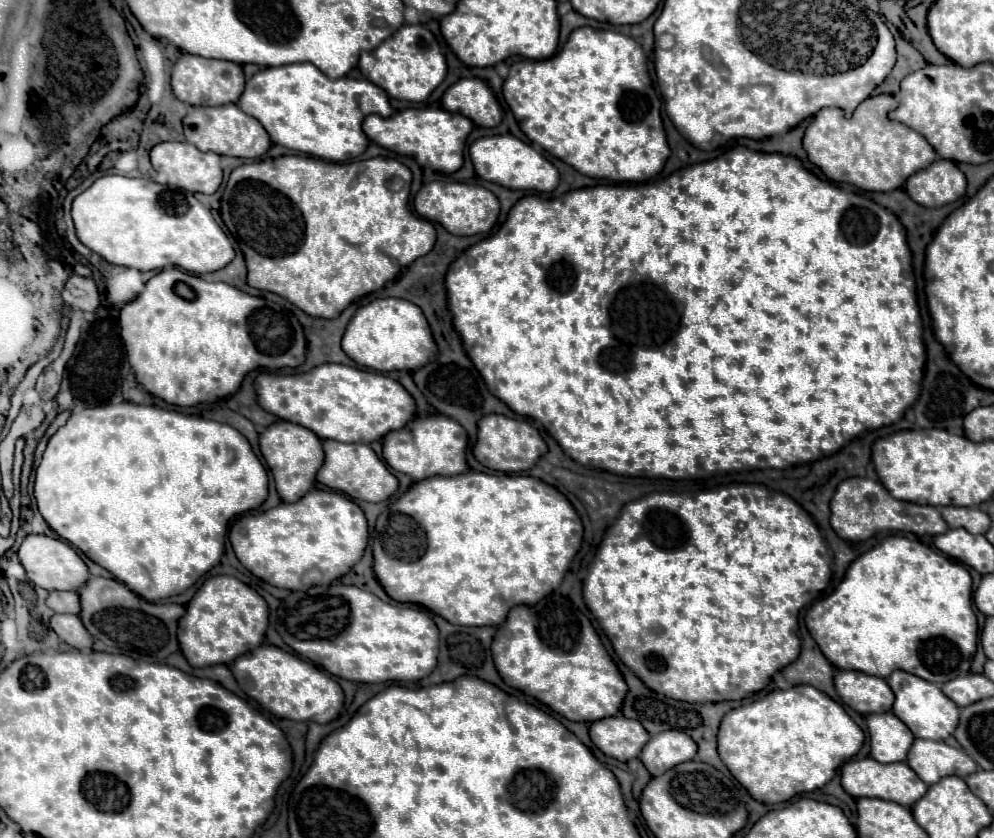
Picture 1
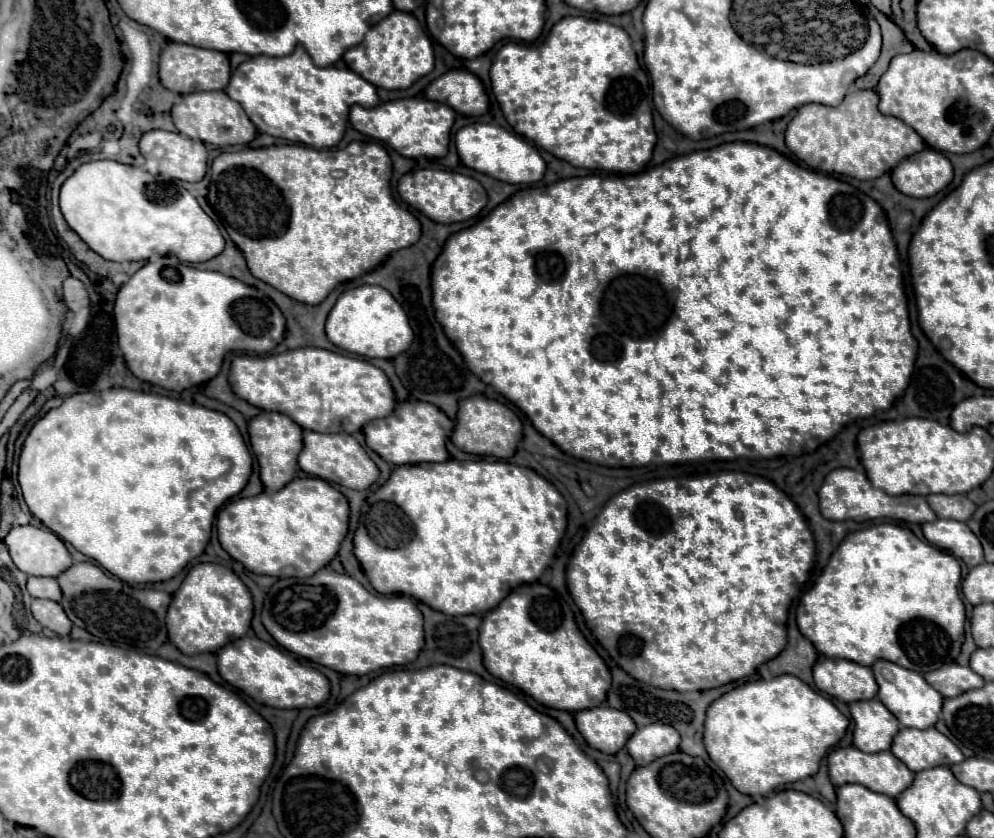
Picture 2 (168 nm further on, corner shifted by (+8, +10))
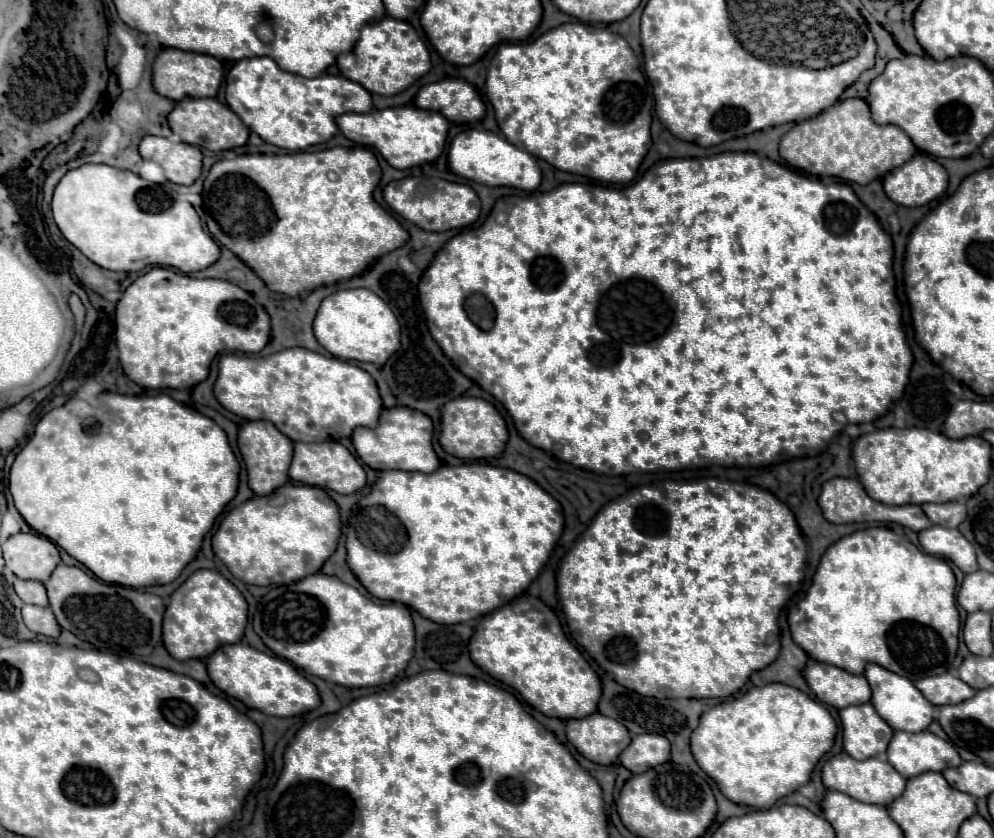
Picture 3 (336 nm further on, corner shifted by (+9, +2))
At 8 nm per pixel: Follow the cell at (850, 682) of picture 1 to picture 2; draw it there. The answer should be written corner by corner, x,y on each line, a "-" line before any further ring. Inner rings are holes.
819,658
813,666
813,678
821,692
843,702
871,700
879,690
873,670
851,660

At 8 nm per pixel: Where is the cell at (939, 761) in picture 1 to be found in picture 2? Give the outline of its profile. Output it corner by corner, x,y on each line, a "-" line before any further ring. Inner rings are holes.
901,728
899,736
893,740
891,752
903,760
911,772
921,772
933,766
953,766
965,760
957,745
935,728

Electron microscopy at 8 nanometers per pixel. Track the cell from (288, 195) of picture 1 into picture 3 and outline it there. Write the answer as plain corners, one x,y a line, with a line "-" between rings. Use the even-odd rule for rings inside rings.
330,148
330,150
318,150
318,152
298,152
298,154
243,154
232,160
218,160
206,180
204,180
204,190
202,190
202,200
204,200
204,208
208,210
208,214
220,224
224,236
222,236
222,244
226,248
230,248
242,262
246,262
266,284
270,290
286,294
286,296
306,296
310,290
324,286
324,284
336,284
340,280
348,280
356,274
362,274
378,256
384,256
386,252
392,252
394,248
400,248
402,244
406,244
406,240
410,238
408,232
386,212
382,210
374,198
372,192
376,188
376,184
380,182
380,166
376,162
376,156
368,150
368,148

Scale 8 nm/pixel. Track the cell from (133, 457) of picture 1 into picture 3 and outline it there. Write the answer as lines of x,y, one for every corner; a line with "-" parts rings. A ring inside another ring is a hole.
88,378
64,406
50,410
36,424
36,432
34,432
32,440
18,452
18,456
10,468
10,492
14,498
16,510
32,526
32,530
50,538
54,544
62,546
72,558
76,558
80,564
84,564
96,578
100,578
108,584
140,588
140,586
168,584
180,576
182,568
200,550
204,534
212,528
218,514
234,498
236,488
238,488
238,472
240,472
240,464
228,444
226,432
214,420
202,416
192,407
172,400
164,393
158,394
158,396
147,394
129,396
101,390
101,385
95,379

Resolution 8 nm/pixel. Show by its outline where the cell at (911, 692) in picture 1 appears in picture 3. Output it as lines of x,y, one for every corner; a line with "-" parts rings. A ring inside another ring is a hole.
868,664
864,670
864,676
872,688
872,704
876,712
894,728
894,730
904,730
904,732
922,732
928,728
928,724
934,720
934,706
914,688
910,680
904,676
898,676
878,664

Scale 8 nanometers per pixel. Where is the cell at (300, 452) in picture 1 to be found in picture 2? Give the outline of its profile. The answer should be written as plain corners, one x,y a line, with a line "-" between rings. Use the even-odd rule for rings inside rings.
261,412
249,422
249,438
261,468
261,482
265,484
265,490
277,492
289,484
295,478
297,456
303,450
303,428
279,412

